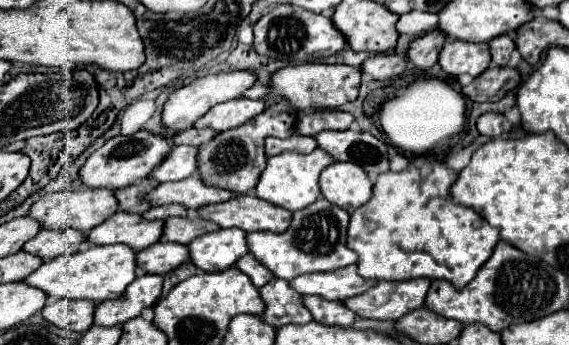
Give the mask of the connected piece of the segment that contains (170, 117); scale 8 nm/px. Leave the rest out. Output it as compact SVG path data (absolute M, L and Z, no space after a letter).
M220 72L220 74L206 74L206 76L200 76L196 78L194 82L190 82L188 86L182 86L178 90L174 90L164 108L162 108L162 126L174 134L174 132L182 132L186 128L192 128L192 124L204 116L212 106L220 104L220 102L226 102L226 100L234 100L234 98L240 98L242 92L246 88L250 88L252 84L256 82L256 76L252 72Z

